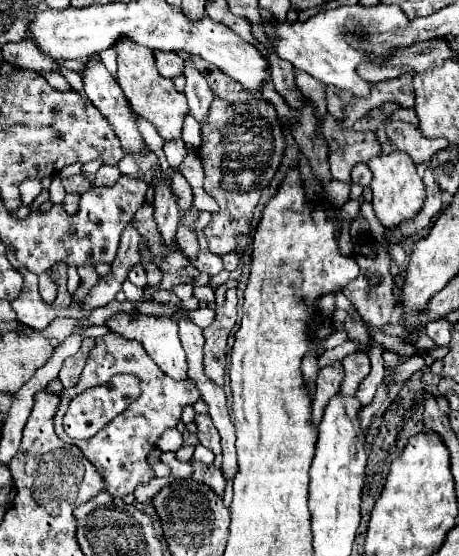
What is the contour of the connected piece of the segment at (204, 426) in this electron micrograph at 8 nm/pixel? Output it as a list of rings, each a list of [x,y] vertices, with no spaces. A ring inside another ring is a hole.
[[[196,413],[194,423],[196,423],[196,429],[198,429],[196,435],[198,435],[200,443],[202,443],[204,447],[208,447],[210,451],[214,451],[214,455],[220,455],[220,453],[222,453],[222,449],[220,449],[220,435],[218,435],[218,431],[216,431],[214,425],[212,425],[210,415],[208,415],[208,413],[204,413],[204,415],[198,415],[198,413]]]

